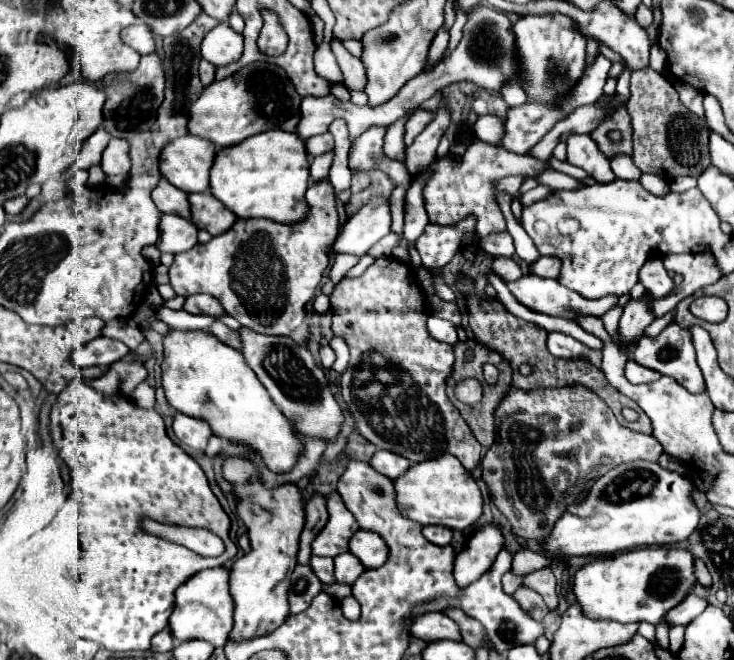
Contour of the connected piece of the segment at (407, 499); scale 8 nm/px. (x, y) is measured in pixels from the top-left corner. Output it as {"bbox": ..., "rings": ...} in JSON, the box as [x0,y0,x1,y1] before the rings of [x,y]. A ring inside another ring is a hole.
{"bbox":[394,454,484,530],"rings":[[[452,454],[414,464],[404,476],[396,478],[394,484],[402,514],[420,524],[440,524],[452,530],[464,530],[482,516],[484,498],[478,482]]]}

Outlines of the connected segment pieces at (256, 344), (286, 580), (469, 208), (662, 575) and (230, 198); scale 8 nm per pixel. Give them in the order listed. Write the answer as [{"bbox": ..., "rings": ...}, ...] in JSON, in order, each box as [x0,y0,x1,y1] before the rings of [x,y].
[{"bbox":[240,328,344,442],"rings":[[[244,328],[240,336],[242,354],[246,356],[248,366],[256,372],[258,380],[270,392],[270,398],[278,404],[282,414],[296,424],[296,430],[306,436],[320,436],[326,442],[334,440],[344,416],[334,400],[334,394],[328,390],[324,372],[316,368],[312,354],[288,336],[268,336],[252,332],[248,328]]]},{"bbox":[222,456,306,642],"rings":[[[228,456],[222,464],[222,474],[234,488],[238,498],[236,514],[246,524],[252,544],[252,550],[238,558],[230,570],[230,592],[236,600],[230,640],[242,642],[276,630],[290,616],[288,590],[292,584],[290,576],[296,568],[300,532],[306,522],[306,502],[296,484],[266,488],[258,476],[256,464],[240,456]]]},{"bbox":[424,142,550,238],"rings":[[[474,142],[464,156],[444,156],[440,160],[434,160],[430,170],[434,172],[424,188],[424,202],[426,212],[432,224],[456,224],[468,216],[476,220],[476,234],[478,238],[484,238],[492,232],[506,230],[506,220],[500,212],[500,206],[496,204],[492,182],[496,178],[504,176],[524,176],[524,178],[538,178],[544,170],[550,168],[550,162],[536,160],[534,156],[520,156],[514,152],[508,152],[504,148],[486,144],[486,142]]]},{"bbox":[572,546,698,624],"rings":[[[668,546],[638,548],[620,552],[612,558],[596,558],[576,572],[572,592],[586,616],[658,624],[664,614],[678,606],[698,584],[694,576],[694,560],[690,550]]]},{"bbox":[210,128,310,224],"rings":[[[275,128],[218,150],[210,172],[210,190],[238,218],[268,218],[292,224],[304,220],[304,192],[310,178],[308,168],[310,162],[304,140],[300,140],[298,134]]]}]

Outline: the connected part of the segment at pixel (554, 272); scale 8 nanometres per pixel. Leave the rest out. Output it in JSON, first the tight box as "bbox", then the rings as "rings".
{"bbox":[529,256,560,279],"rings":[[[541,256],[529,265],[529,272],[542,278],[556,279],[560,273],[560,260],[551,256]]]}

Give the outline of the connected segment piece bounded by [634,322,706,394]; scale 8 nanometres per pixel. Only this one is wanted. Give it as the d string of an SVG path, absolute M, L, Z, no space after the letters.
M670 324L660 336L656 338L644 338L640 340L640 344L636 346L634 350L634 360L646 368L652 368L664 376L670 376L674 378L678 384L682 384L688 392L692 394L698 394L698 392L704 392L706 386L704 386L704 378L702 378L702 372L696 364L696 352L692 348L692 342L690 342L690 336L688 336L688 330L680 328L678 324Z

